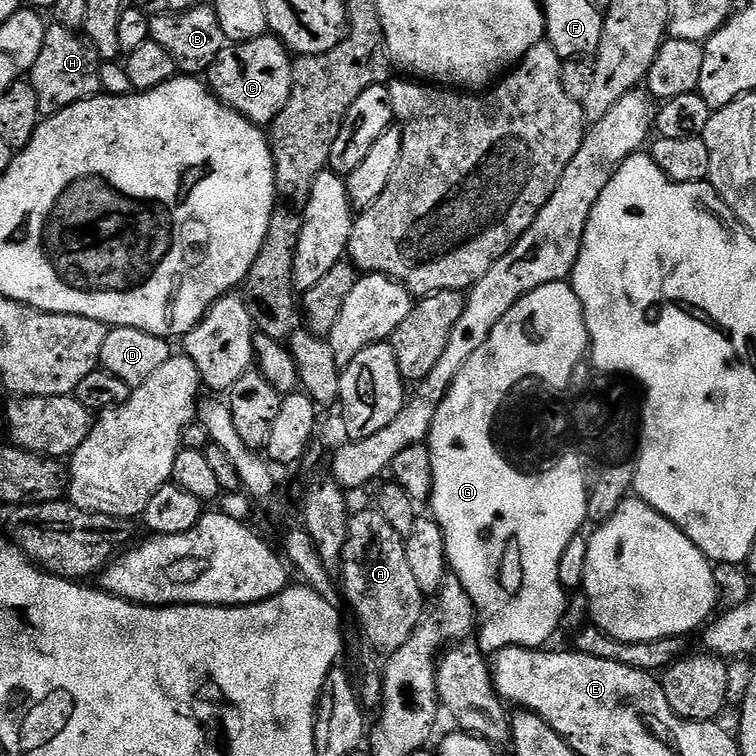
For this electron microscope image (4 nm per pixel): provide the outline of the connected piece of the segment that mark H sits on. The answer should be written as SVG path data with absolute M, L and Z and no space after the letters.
M49 23L45 30L42 52L30 73L30 82L38 94L38 110L41 117L53 116L66 110L66 106L74 106L92 96L101 95L101 63L98 50L94 50L87 36L75 28Z

